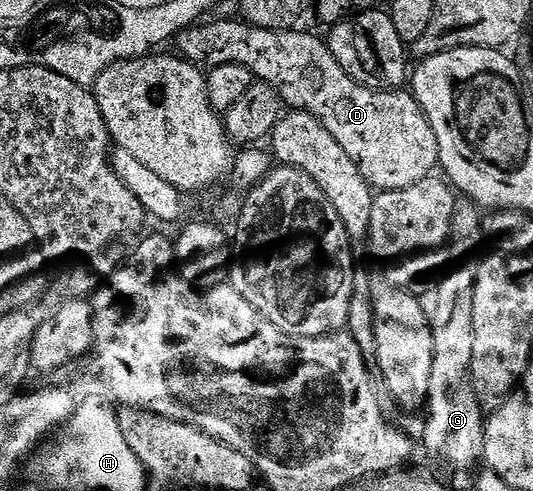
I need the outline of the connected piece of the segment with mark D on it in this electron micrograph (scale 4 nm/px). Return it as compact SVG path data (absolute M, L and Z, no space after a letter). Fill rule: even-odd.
M241 18L214 19L211 23L199 22L185 27L176 36L177 54L195 65L207 68L239 63L247 67L255 80L270 83L277 89L283 104L290 109L301 109L314 114L324 127L336 137L341 148L352 157L370 185L379 192L404 189L416 185L416 181L431 178L439 166L436 133L422 111L422 106L415 101L413 94L406 89L377 91L375 87L366 87L358 83L344 70L331 53L329 46L303 29L273 31L263 27L251 27Z

